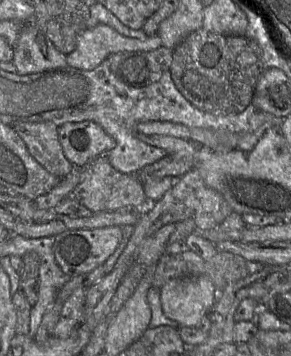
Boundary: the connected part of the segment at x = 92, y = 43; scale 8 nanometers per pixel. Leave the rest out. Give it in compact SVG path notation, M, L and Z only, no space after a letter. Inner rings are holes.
M105 24L87 28L77 38L73 52L66 55L67 64L80 70L93 70L108 56L122 51L150 51L162 46L157 35L145 39L121 35Z

